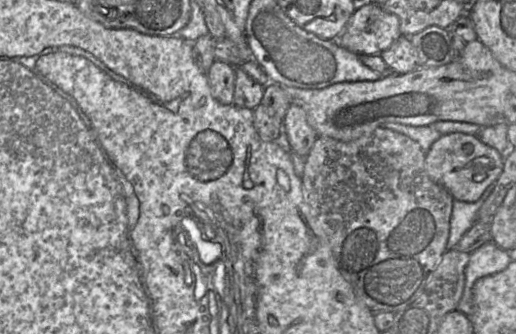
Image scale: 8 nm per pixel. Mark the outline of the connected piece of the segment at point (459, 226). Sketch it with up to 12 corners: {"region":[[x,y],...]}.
{"region":[[495,187],[476,202],[453,200],[447,250],[455,248],[477,221],[477,213]]}

